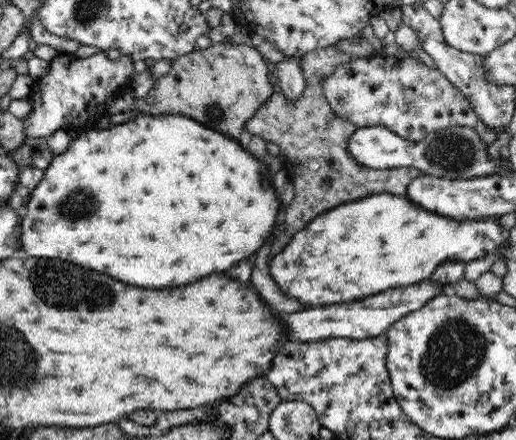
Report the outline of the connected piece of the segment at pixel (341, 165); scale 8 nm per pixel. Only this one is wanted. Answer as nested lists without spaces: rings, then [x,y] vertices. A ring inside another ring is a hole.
[[[335,44],[310,51],[301,61],[301,71],[305,78],[305,89],[301,97],[297,100],[287,100],[283,93],[274,92],[268,99],[273,103],[285,103],[281,107],[285,109],[283,113],[287,113],[287,117],[279,117],[277,123],[275,123],[275,119],[261,119],[260,109],[263,109],[261,106],[245,125],[249,131],[246,135],[259,135],[267,142],[276,143],[279,145],[281,153],[287,157],[287,161],[297,167],[297,169],[284,167],[288,177],[292,179],[293,185],[307,185],[309,181],[317,183],[317,185],[331,185],[331,187],[294,187],[294,198],[291,205],[283,210],[285,231],[275,237],[269,257],[275,257],[277,253],[281,253],[287,247],[287,243],[291,241],[291,237],[297,231],[305,229],[305,225],[309,221],[313,221],[317,215],[321,215],[335,206],[381,192],[405,196],[411,180],[421,174],[417,168],[409,167],[385,170],[366,168],[349,154],[349,137],[351,137],[355,125],[349,120],[339,118],[333,112],[320,83],[339,64],[353,61],[353,59],[355,57],[343,53]]]

